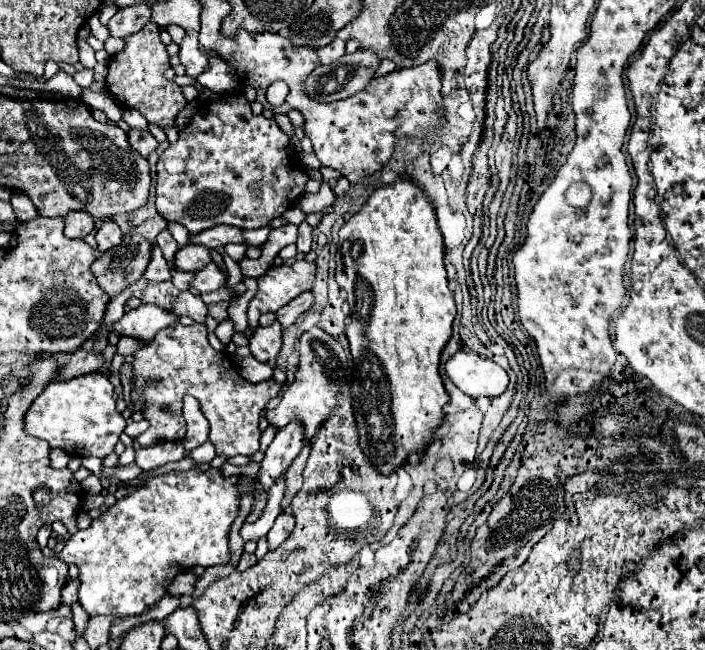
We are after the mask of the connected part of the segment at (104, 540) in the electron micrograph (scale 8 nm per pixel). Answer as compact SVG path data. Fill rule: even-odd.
M209 468L207 472L171 470L161 476L153 476L143 488L117 500L105 514L91 520L89 528L75 532L61 552L49 550L49 554L79 568L81 582L79 602L89 612L89 616L97 614L115 614L121 618L137 616L147 608L151 608L153 604L157 604L161 596L165 596L167 580L177 572L185 572L191 566L207 568L229 562L227 536L231 522L237 516L237 510L239 510L237 476L223 478L221 472L215 468Z

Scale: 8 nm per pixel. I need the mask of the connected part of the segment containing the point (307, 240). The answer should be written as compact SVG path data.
M301 222L299 224L299 236L297 236L297 250L299 252L303 252L303 254L307 254L309 250L311 250L311 242L313 242L313 238L311 238L311 226L307 224L307 222Z

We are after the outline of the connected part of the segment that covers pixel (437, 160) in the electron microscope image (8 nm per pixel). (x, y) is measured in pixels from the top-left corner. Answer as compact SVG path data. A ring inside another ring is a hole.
M441 146L437 152L433 152L433 154L431 154L431 168L433 168L433 172L435 172L435 174L441 174L441 172L447 168L451 156L453 156L453 152L451 152L451 148L447 148L447 146Z

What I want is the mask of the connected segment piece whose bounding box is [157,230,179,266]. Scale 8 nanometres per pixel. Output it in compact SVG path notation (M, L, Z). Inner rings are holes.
M169 230L159 232L157 244L159 244L159 248L163 250L163 256L165 256L165 260L169 262L169 266L173 266L173 256L175 256L175 252L179 250L179 244L177 244L175 238L169 234Z

